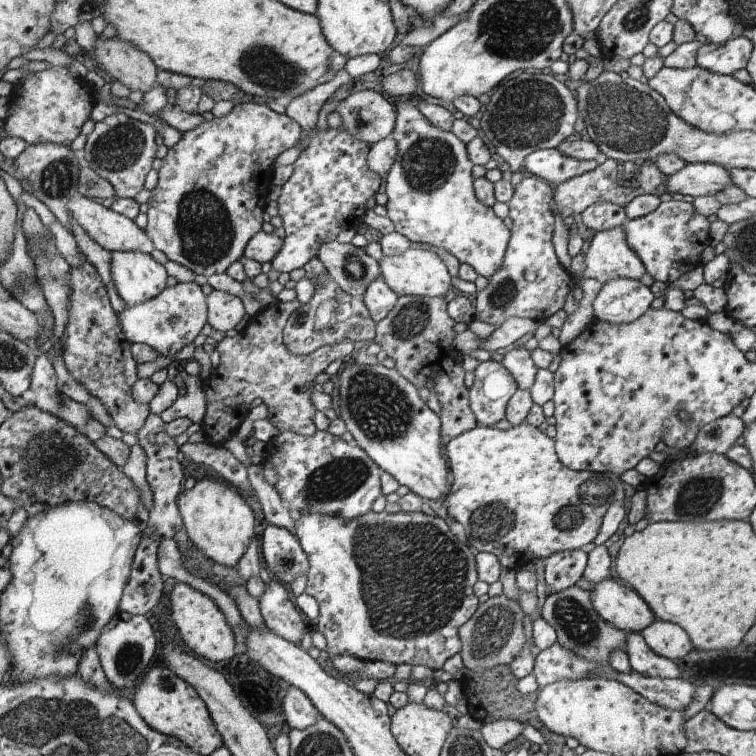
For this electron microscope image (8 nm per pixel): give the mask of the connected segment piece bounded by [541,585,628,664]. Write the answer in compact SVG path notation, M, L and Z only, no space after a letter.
M576 585L568 587L564 591L548 595L541 607L541 616L557 630L557 641L577 655L602 664L609 662L610 652L614 648L625 650L628 632L617 629L599 616L597 609L594 608L592 596L587 590Z

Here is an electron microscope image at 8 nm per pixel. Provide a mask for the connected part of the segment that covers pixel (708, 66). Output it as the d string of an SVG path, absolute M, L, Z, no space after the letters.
M736 37L722 44L706 43L697 52L697 64L706 70L733 75L747 68L753 51L753 42L746 37Z

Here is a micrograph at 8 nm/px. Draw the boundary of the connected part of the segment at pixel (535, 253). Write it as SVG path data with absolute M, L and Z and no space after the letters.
M536 175L523 178L516 185L516 194L508 203L509 217L513 224L509 250L506 251L501 270L492 275L487 286L472 297L474 319L494 324L495 327L500 326L508 317L544 321L564 306L564 300L575 282L572 282L554 254L554 216L548 206L550 198L552 188L544 179L536 178Z

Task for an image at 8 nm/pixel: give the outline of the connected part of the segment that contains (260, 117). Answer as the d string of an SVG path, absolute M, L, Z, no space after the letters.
M239 103L234 105L232 111L222 117L213 117L212 120L203 120L198 123L198 126L192 130L182 133L180 140L168 149L167 155L163 158L163 164L158 171L158 182L151 190L151 196L147 200L149 206L147 212L147 226L145 231L153 239L153 245L158 250L162 250L166 254L169 262L184 265L194 272L195 275L203 274L204 276L212 276L220 273L226 273L228 268L236 263L242 256L244 250L249 244L249 240L257 235L262 230L264 224L264 206L266 206L266 196L268 196L268 184L272 184L270 180L270 170L272 164L276 162L276 156L280 156L284 150L292 148L300 138L300 126L291 118L288 118L286 113L276 114L274 110L270 110L268 105L260 105L256 103Z

